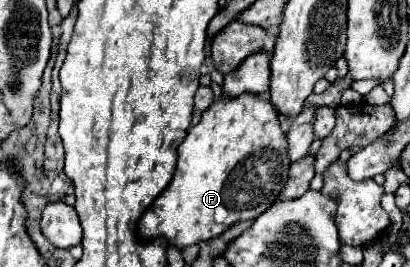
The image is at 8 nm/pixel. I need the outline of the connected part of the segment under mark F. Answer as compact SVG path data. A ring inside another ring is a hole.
M260 51L250 55L230 77L232 81L224 81L222 95L230 99L214 101L204 113L198 125L188 129L186 139L178 147L178 165L170 185L160 193L160 197L144 211L140 223L136 227L136 235L140 239L166 239L176 249L184 249L188 245L198 245L200 241L214 239L222 235L228 227L238 221L248 221L260 217L282 191L288 179L288 155L286 155L286 139L280 125L280 119L270 101L264 101L262 93L268 91L268 53Z

